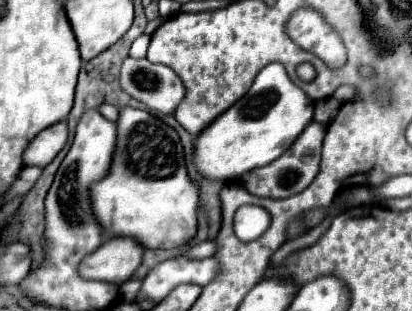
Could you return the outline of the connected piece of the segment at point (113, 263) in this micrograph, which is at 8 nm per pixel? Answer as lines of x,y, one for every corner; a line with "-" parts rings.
107,239
101,247
83,259
79,265
79,275
83,279
121,285
131,279
135,269
141,265
143,251
145,249
133,239

